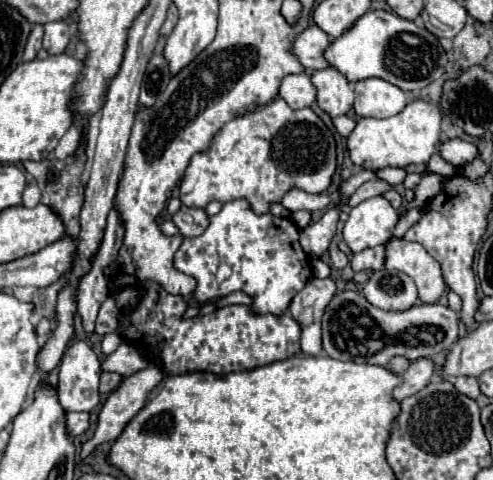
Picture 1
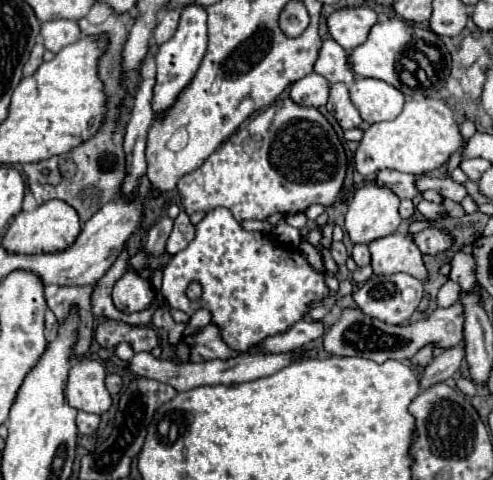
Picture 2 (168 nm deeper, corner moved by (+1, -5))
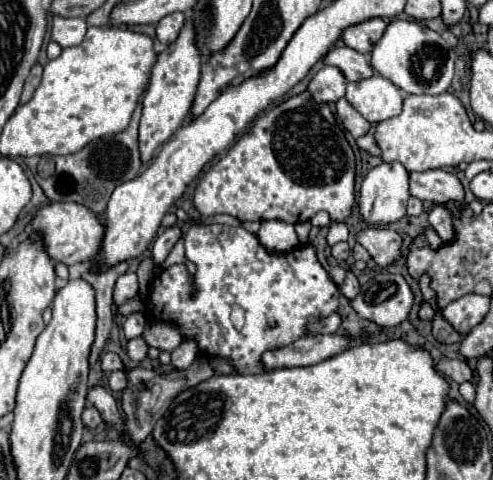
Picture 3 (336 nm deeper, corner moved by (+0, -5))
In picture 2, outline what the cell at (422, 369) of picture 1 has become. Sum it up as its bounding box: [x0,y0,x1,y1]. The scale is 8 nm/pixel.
[421,342,465,388]

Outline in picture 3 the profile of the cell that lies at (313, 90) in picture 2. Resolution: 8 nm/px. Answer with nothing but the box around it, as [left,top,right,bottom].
[308,66,346,102]

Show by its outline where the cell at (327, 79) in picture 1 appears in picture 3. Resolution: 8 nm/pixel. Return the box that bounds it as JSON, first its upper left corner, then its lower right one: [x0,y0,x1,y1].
[336,98,370,138]

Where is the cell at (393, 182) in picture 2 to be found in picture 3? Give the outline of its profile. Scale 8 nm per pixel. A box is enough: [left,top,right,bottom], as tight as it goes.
[410,170,464,204]

